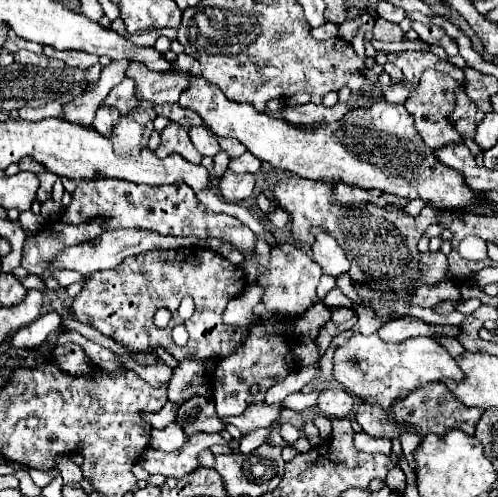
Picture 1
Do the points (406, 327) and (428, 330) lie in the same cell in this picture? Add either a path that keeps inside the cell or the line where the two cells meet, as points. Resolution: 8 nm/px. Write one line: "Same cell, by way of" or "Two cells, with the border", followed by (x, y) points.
Same cell, by way of (417, 327)

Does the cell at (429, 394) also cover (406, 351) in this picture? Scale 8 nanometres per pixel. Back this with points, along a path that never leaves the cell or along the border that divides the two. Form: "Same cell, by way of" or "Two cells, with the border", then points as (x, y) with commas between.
Two cells, with the border (390, 404), (395, 402), (397, 396), (400, 396), (402, 393), (416, 391), (417, 388), (424, 387), (425, 384), (431, 382), (442, 382)

